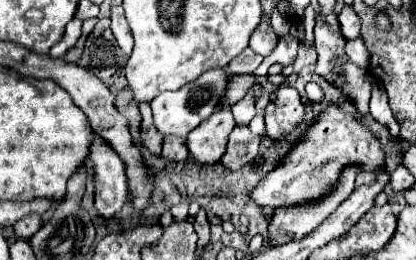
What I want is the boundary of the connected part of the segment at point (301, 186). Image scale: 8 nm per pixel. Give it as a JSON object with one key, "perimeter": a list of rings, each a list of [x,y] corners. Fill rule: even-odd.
{"perimeter":[[[329,108],[319,114],[317,122],[309,128],[309,132],[301,138],[301,142],[285,156],[283,164],[267,174],[255,190],[251,198],[261,206],[283,206],[283,204],[299,204],[303,200],[317,200],[323,190],[335,184],[339,176],[339,168],[343,164],[363,164],[363,170],[377,168],[383,162],[383,150],[379,140],[361,124],[359,118],[345,114],[343,110]],[[309,146],[313,146],[309,150]]]}

